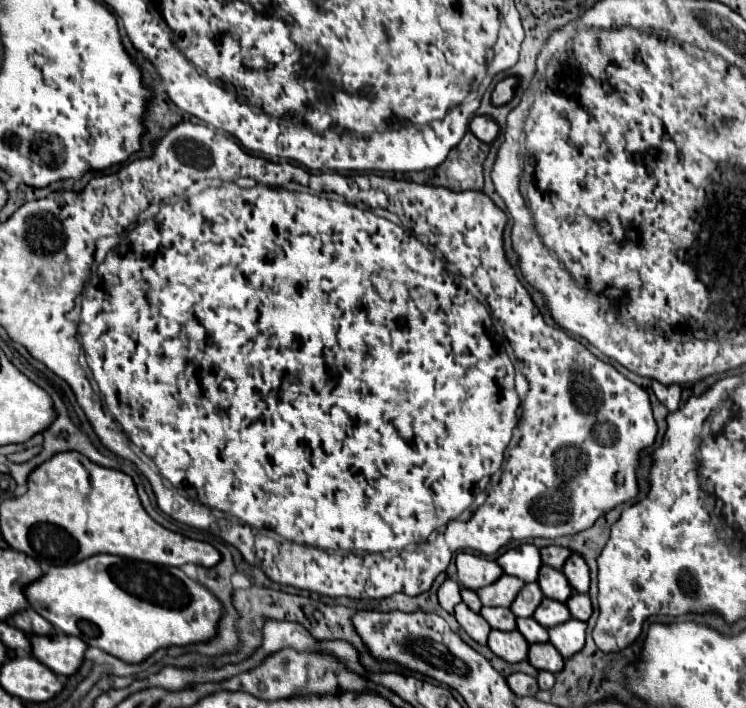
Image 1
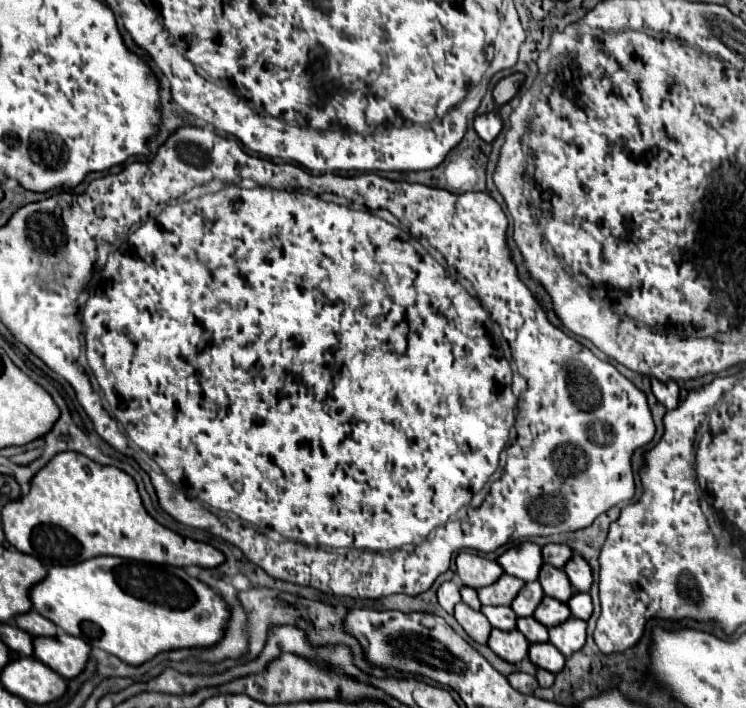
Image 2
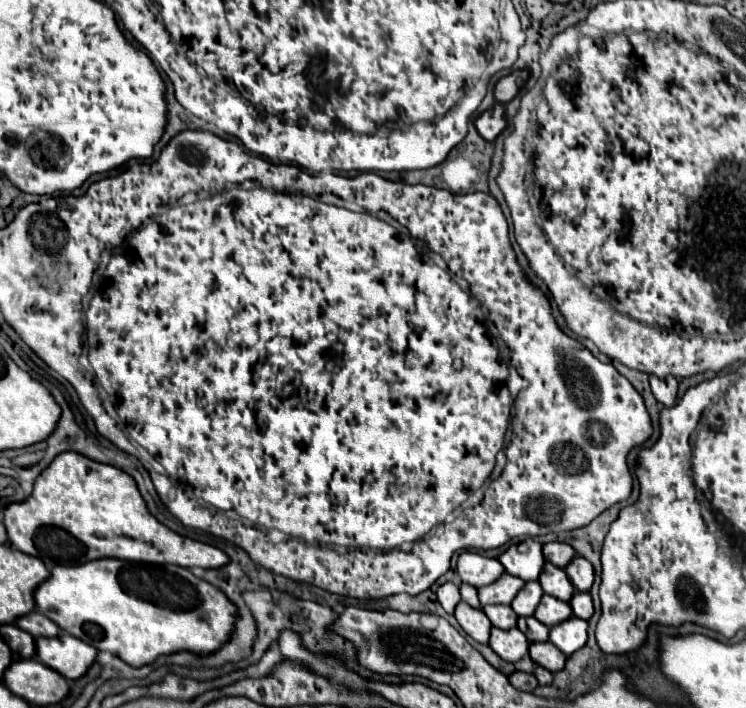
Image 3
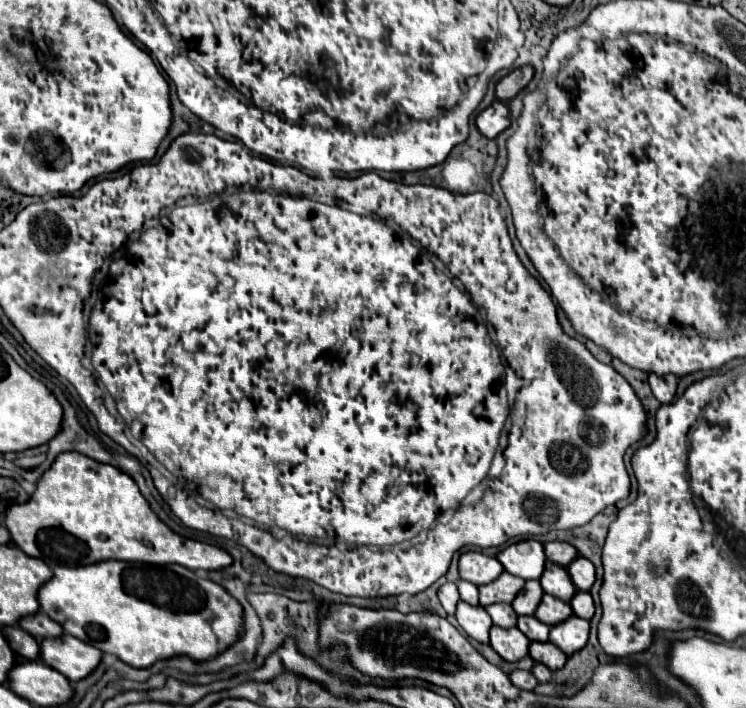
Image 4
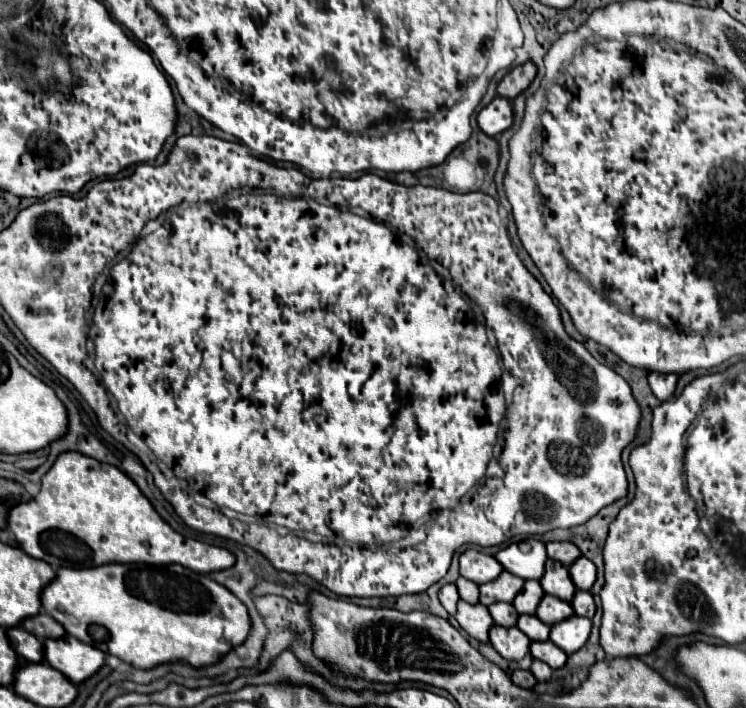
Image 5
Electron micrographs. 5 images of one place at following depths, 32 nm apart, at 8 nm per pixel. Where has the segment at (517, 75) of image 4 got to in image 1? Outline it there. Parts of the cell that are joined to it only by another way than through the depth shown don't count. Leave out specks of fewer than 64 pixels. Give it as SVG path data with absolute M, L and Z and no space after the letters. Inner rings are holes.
M514 76L504 78L502 82L498 82L496 88L494 88L494 92L492 92L492 104L494 106L502 106L502 104L510 102L512 96L514 96L516 84L518 84L518 78L514 78Z

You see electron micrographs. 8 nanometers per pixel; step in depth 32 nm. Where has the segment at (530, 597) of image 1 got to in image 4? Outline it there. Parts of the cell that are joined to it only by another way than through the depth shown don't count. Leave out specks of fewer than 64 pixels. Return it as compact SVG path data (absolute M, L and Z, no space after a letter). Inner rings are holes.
M528 580L524 584L524 588L518 592L518 596L514 598L512 608L516 610L518 616L532 616L536 606L542 600L542 594L544 594L544 590L542 590L540 582L538 580Z

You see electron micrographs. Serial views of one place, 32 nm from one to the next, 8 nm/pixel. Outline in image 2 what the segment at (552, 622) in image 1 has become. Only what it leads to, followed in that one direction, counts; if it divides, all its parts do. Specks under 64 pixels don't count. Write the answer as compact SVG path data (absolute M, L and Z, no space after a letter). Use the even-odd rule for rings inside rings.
M544 596L544 600L540 602L540 606L538 606L536 612L534 612L534 618L536 618L540 624L544 624L546 628L556 626L556 624L562 624L562 622L566 622L570 616L572 616L572 612L570 612L568 604L560 602L560 600L554 600L554 598L550 598L550 596Z

